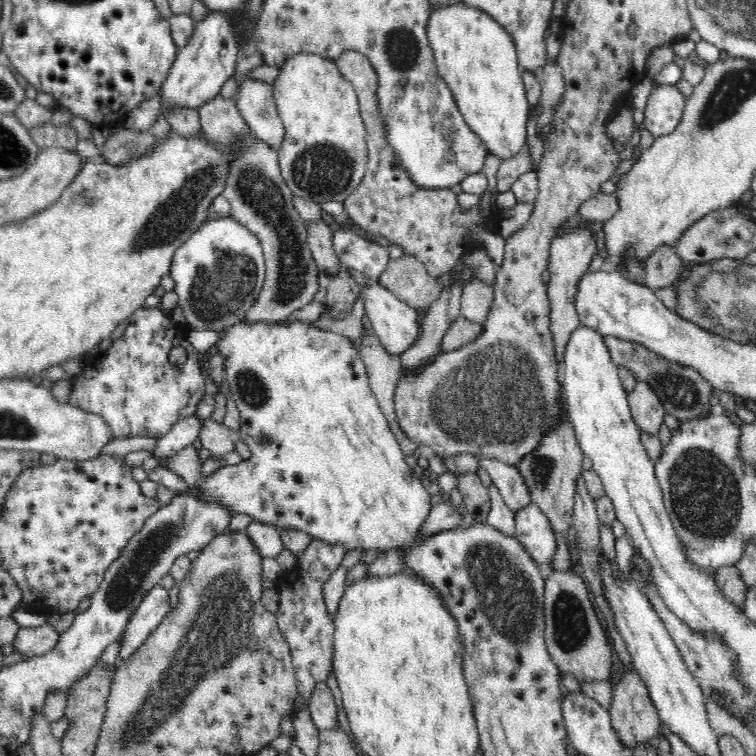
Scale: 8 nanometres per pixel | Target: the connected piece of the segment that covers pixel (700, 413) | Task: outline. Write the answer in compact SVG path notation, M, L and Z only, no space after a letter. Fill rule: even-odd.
M610 335L602 337L605 347L609 350L609 358L611 361L618 369L624 368L626 371L630 371L637 382L649 384L650 388L654 388L661 403L664 405L666 414L675 416L679 421L704 418L710 414L709 397L715 390L708 384L708 381L704 380L704 378L702 378L698 372L694 371L693 368L684 367L681 364L668 360L664 356L657 355L656 353L649 351L643 344L633 343L630 340L624 340Z

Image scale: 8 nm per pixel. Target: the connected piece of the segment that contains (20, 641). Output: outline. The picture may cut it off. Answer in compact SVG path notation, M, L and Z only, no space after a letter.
M43 624L38 627L21 627L18 629L12 642L14 652L20 652L26 656L44 656L59 643L60 633L56 632L51 624Z

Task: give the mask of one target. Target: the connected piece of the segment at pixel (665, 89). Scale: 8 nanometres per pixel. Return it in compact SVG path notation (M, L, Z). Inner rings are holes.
M660 85L652 90L644 111L643 126L656 138L674 132L680 124L687 101L678 86Z

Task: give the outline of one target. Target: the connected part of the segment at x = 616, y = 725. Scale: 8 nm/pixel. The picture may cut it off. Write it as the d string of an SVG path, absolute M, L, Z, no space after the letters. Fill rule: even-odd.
M628 670L622 674L622 680L613 686L611 707L608 708L613 728L619 733L624 745L639 745L644 740L656 741L662 728L659 712L648 695L647 684L638 671Z

